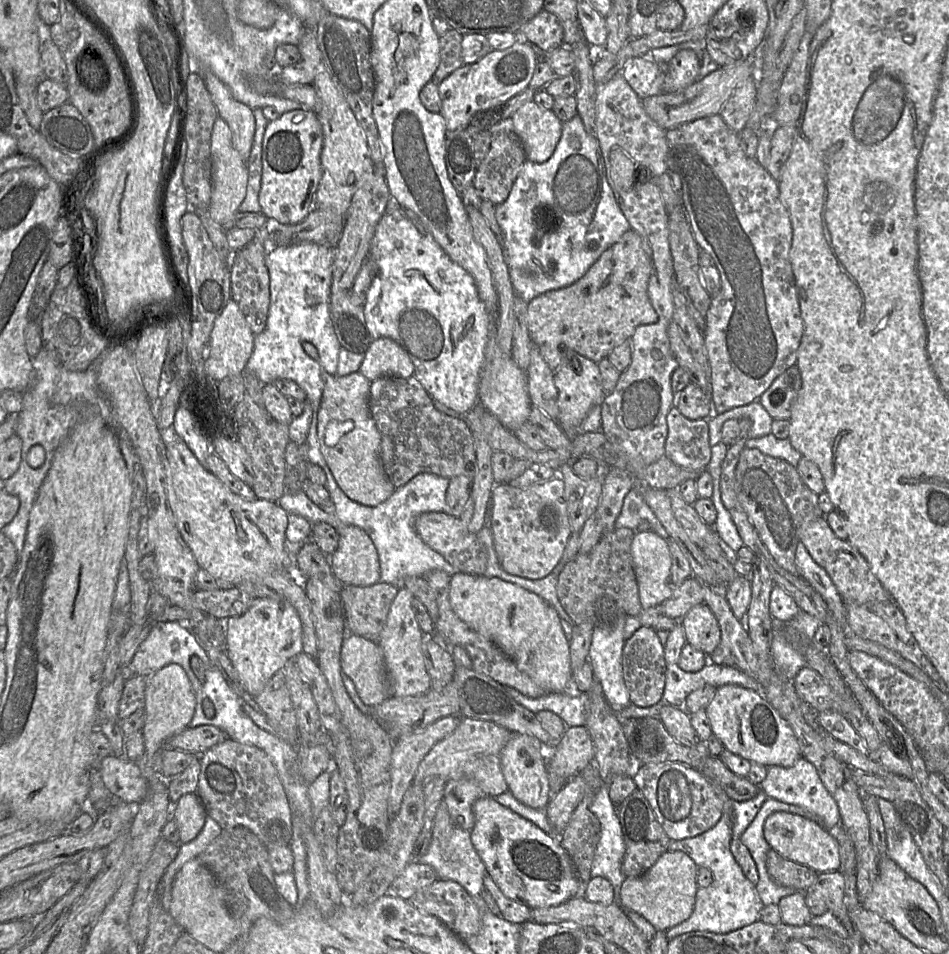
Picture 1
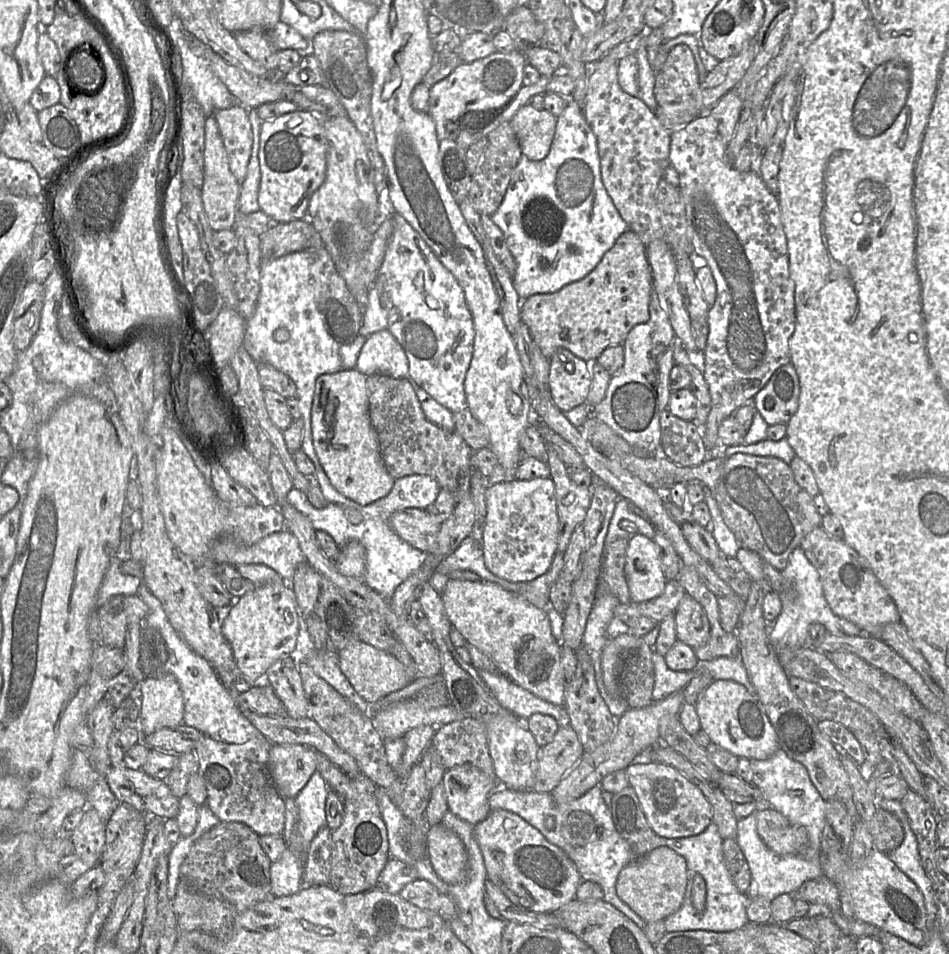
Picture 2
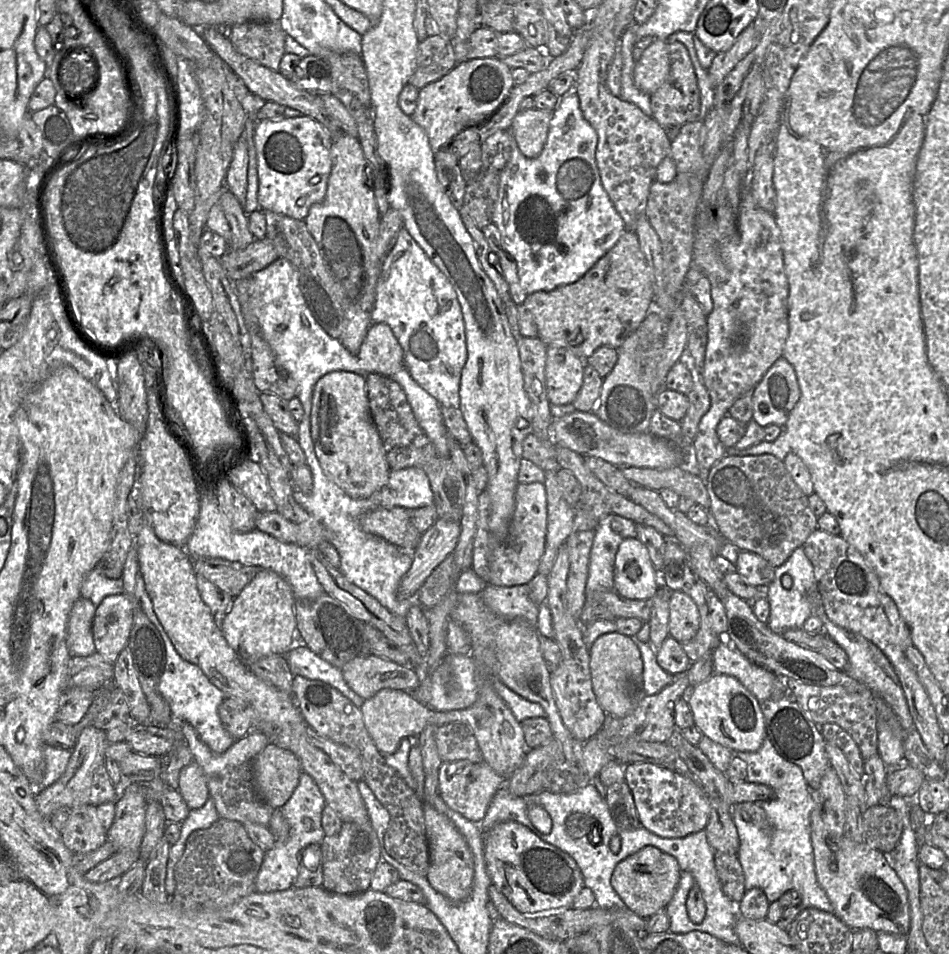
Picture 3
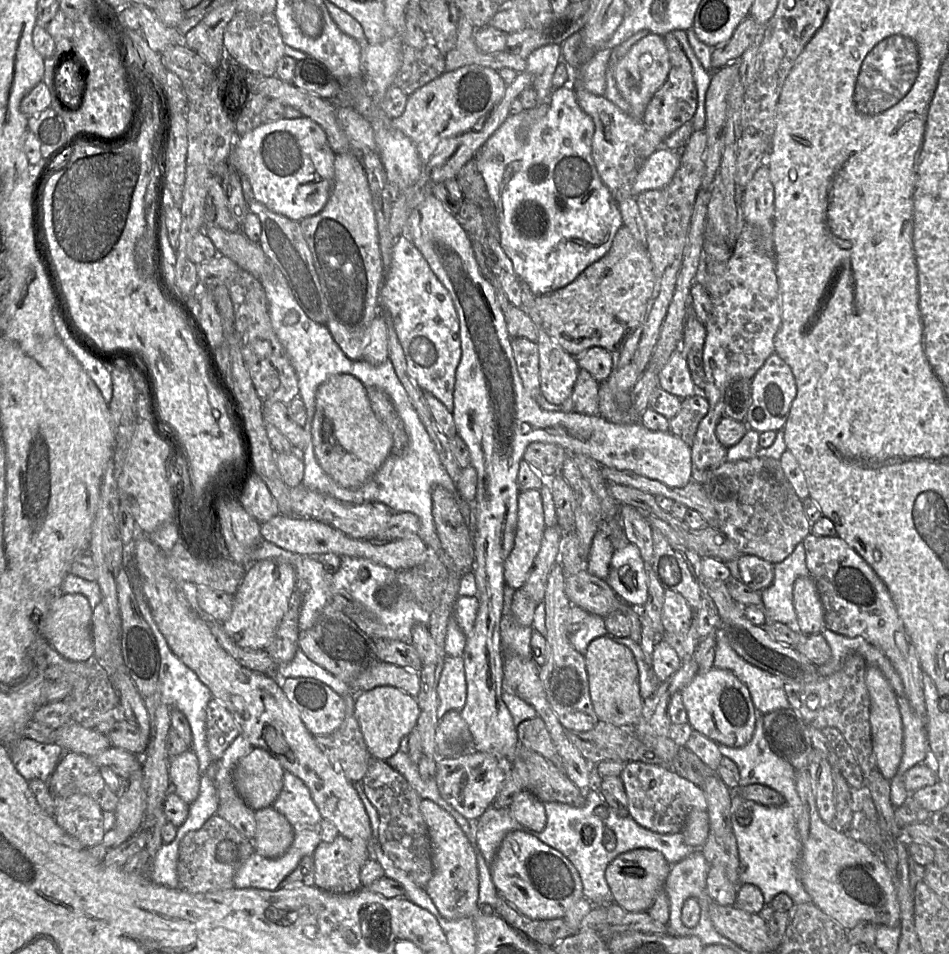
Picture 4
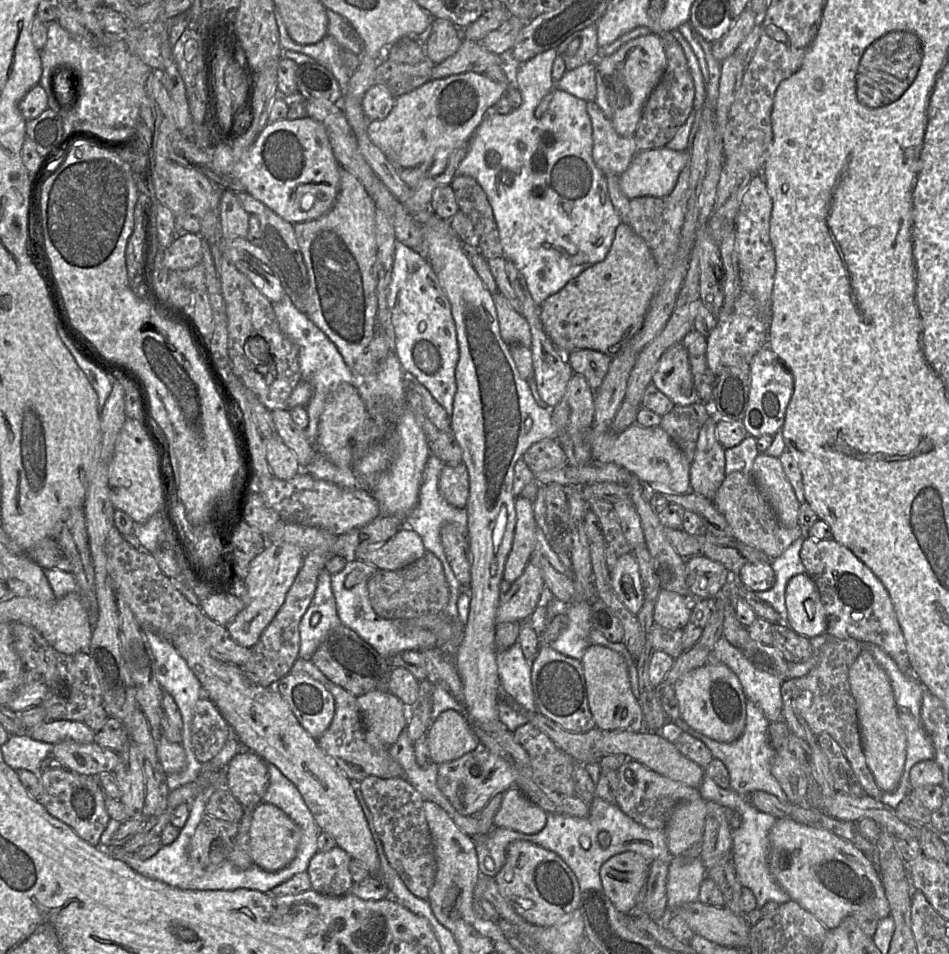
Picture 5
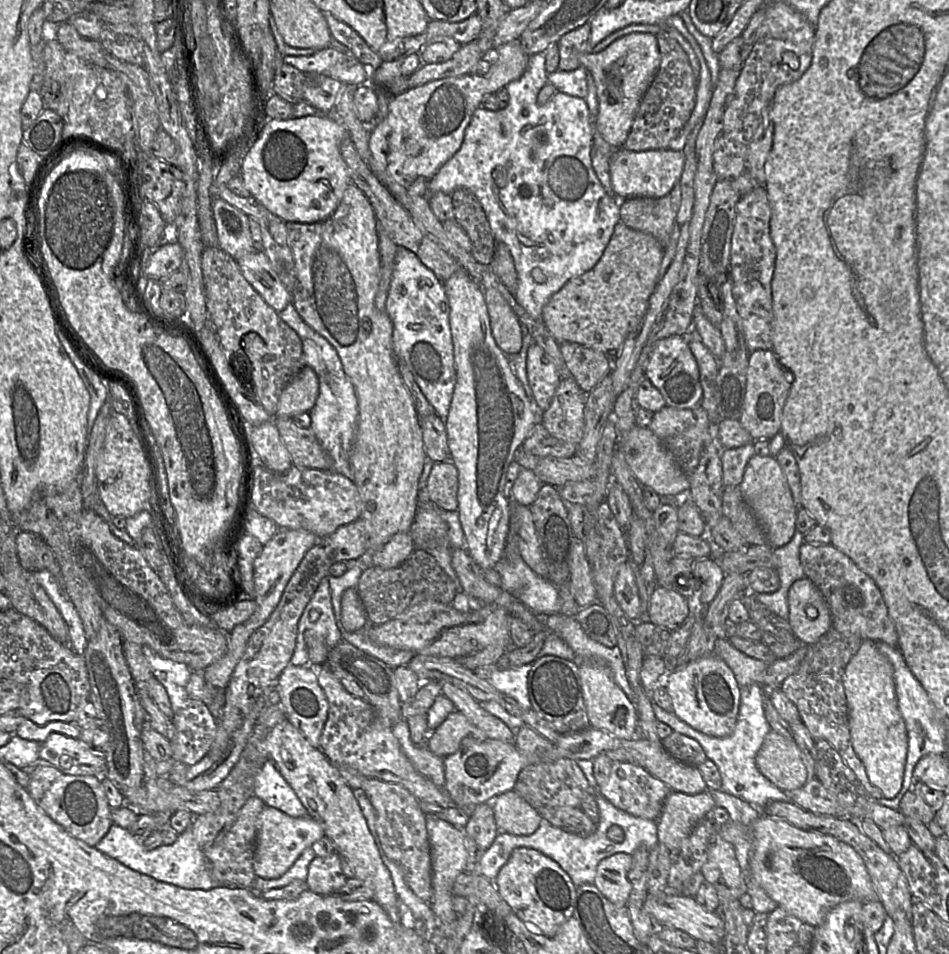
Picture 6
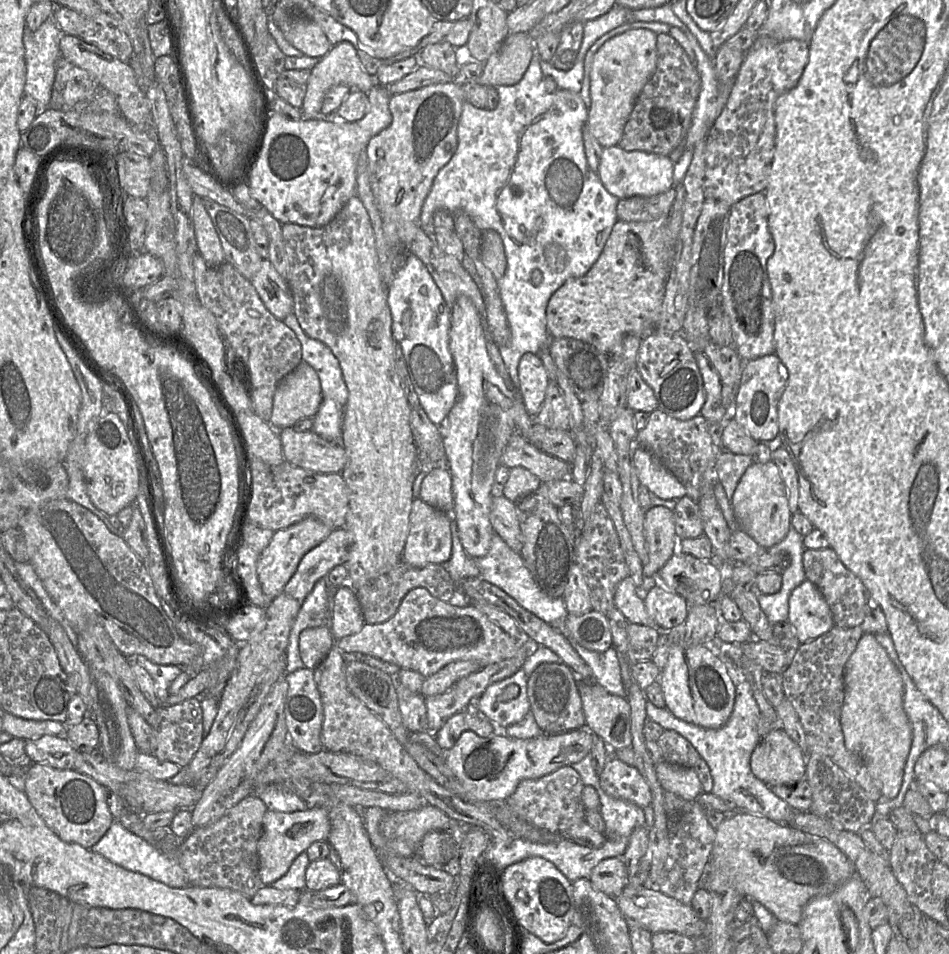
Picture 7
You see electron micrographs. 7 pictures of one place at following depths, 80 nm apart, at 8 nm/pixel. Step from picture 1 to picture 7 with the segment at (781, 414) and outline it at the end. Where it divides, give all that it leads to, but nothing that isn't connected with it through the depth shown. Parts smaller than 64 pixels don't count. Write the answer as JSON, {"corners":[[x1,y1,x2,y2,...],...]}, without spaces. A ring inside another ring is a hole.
{"corners":[[776,354,765,355,744,363,742,377,734,407,729,417,737,423,757,442,769,442,779,434,778,404,785,390,787,371]]}

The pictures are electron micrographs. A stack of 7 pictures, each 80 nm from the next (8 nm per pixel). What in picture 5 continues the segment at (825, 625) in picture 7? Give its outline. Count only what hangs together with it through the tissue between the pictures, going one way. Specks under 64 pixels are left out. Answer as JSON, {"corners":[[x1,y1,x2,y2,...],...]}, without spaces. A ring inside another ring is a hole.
{"corners":[[807,574,792,577,785,593,788,625,812,639,826,632,826,613,818,589]]}

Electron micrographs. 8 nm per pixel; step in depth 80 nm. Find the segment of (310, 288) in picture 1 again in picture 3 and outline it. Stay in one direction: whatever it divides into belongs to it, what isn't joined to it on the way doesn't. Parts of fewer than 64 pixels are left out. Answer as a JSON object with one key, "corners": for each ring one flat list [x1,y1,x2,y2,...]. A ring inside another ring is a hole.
{"corners":[[278,258,253,274,248,295,251,313,258,319,264,340,270,345,277,363,297,382,297,397,304,409,303,419,311,421,316,382,332,371,352,372,352,368,360,368,358,357,352,355,338,339,328,335,316,322,302,295,298,274,287,259]]}

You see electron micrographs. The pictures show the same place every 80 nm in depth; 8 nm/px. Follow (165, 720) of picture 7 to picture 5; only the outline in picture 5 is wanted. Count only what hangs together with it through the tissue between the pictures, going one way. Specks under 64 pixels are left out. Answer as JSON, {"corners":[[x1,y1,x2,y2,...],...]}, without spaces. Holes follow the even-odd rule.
{"corners":[[206,698,195,704,190,732,193,752,200,763,214,758,233,735,216,705]]}

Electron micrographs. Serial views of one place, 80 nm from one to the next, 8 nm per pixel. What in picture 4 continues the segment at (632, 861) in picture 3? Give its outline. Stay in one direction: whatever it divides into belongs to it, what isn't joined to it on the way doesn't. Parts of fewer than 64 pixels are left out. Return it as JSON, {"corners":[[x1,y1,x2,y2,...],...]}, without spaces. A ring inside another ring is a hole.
{"corners":[[634,849,620,854,606,868,605,878,614,901,631,912,647,911,657,895,664,889,671,864,664,856,651,849]]}

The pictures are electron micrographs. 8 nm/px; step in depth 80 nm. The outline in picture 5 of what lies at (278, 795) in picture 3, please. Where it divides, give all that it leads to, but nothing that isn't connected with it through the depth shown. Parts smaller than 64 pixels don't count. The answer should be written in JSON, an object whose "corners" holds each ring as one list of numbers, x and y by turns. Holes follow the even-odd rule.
{"corners":[[253,751,237,753,226,767,226,789,247,810,262,802,267,786,267,762]]}

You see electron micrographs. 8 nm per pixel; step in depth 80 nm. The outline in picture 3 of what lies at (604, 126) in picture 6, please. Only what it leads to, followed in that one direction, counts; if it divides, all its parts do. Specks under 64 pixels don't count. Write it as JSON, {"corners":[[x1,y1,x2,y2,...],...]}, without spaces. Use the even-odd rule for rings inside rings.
{"corners":[[653,39,635,61,633,82,641,92,652,95,668,78,670,57,667,40]]}

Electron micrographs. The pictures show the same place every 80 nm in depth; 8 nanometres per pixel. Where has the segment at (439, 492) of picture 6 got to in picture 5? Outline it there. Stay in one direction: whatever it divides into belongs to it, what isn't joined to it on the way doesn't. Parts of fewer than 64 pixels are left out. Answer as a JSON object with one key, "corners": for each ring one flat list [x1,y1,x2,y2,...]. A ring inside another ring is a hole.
{"corners":[[445,465,438,487,448,504,456,508,465,508,469,497,469,476,466,466]]}

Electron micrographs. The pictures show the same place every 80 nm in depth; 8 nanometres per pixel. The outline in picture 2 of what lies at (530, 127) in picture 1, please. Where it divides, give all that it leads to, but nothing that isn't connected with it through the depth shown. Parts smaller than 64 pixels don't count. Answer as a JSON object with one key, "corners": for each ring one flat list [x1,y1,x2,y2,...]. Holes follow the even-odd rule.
{"corners":[[522,106,510,124,522,154,531,161,541,161,549,153,556,128,556,117,545,109]]}

